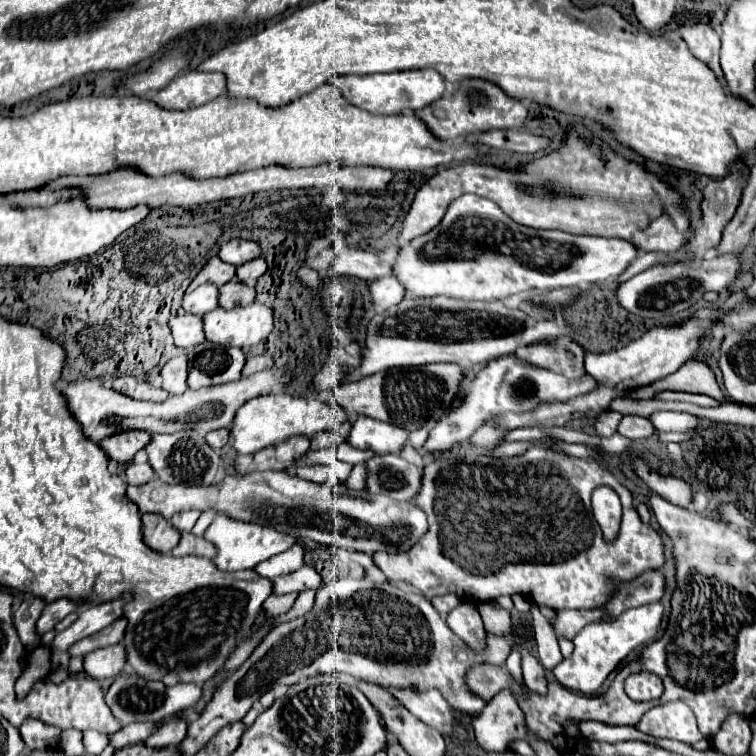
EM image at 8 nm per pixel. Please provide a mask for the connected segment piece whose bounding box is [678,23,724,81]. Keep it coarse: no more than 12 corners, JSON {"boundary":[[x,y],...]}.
{"boundary":[[704,23],[682,25],[692,55],[720,81],[720,35]]}

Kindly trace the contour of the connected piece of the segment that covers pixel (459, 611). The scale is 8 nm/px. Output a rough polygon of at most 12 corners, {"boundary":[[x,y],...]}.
{"boundary":[[472,603],[448,613],[448,627],[472,649],[486,649],[486,629]]}

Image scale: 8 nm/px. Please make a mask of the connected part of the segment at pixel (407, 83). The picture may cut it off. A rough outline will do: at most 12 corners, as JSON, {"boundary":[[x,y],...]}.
{"boundary":[[436,71],[342,75],[344,99],[374,115],[418,111],[446,93]]}

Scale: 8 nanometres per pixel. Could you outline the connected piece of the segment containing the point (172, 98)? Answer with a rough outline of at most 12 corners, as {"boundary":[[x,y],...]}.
{"boundary":[[190,71],[160,89],[164,109],[190,109],[226,93],[226,75]]}

